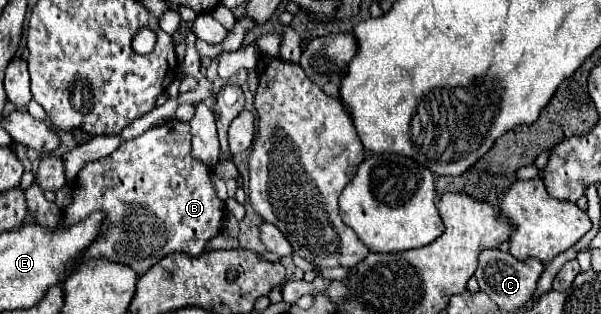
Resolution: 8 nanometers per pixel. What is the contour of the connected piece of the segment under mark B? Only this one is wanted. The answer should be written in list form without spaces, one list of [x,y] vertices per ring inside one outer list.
[[[172,120],[172,124],[154,126],[142,136],[122,142],[122,146],[110,156],[84,166],[76,178],[72,202],[62,210],[60,226],[68,228],[78,224],[94,212],[104,212],[104,220],[100,236],[78,256],[78,262],[106,258],[110,262],[126,264],[136,270],[138,276],[142,276],[168,254],[184,252],[190,256],[200,256],[208,240],[220,234],[224,220],[224,202],[216,196],[208,174],[210,168],[190,154],[190,126],[178,120]]]

